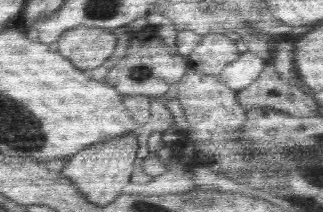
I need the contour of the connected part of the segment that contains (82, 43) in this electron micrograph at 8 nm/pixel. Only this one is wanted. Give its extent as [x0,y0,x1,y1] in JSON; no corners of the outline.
[57,26,118,70]

